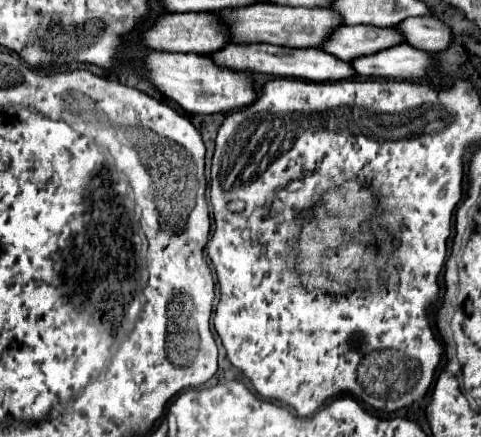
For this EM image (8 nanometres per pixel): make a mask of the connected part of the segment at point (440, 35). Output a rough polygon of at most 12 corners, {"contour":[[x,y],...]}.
{"contour":[[437,17],[405,19],[409,45],[439,53],[453,43],[451,27]]}

